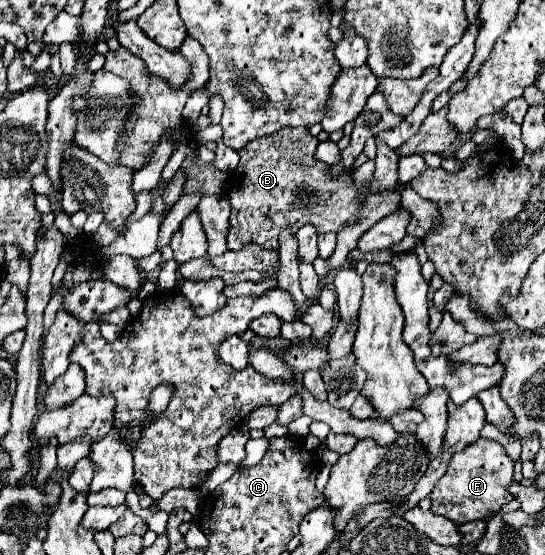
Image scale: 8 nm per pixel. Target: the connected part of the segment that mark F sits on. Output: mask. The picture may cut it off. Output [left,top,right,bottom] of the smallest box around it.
[430,439,514,525]

